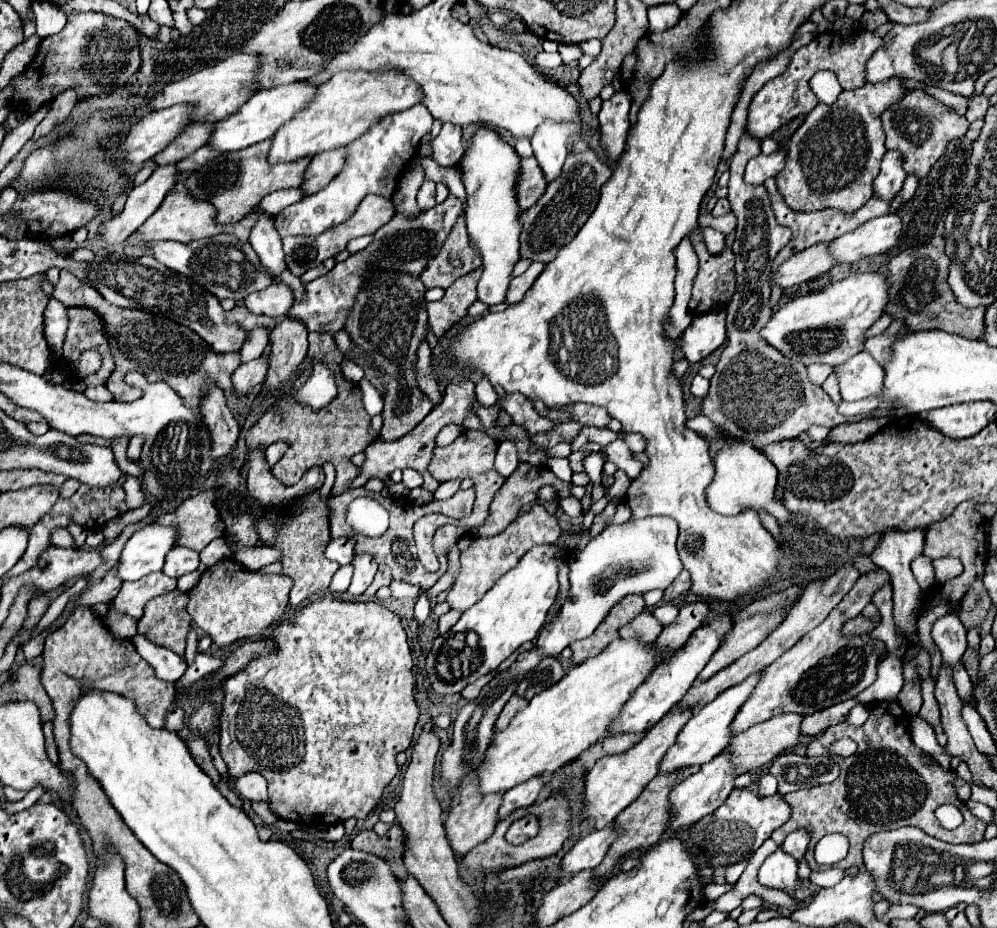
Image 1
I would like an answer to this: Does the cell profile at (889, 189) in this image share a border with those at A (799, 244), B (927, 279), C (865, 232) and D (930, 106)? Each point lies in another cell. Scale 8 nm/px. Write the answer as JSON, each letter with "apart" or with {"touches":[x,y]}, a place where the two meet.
{"A":{"touches":[882,196]},"B":"apart","C":"apart","D":{"touches":[902,159]}}

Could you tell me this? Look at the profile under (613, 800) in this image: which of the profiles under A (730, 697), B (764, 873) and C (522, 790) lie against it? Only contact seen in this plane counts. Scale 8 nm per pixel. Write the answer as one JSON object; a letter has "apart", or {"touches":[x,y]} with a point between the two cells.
{"A":{"touches":[675,741]},"B":"apart","C":"apart"}

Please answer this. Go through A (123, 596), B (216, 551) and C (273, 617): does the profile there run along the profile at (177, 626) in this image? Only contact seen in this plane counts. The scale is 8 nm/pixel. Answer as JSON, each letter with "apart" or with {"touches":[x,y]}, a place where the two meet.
{"A":{"touches":[152,598]},"B":"apart","C":{"touches":[186,609]}}

